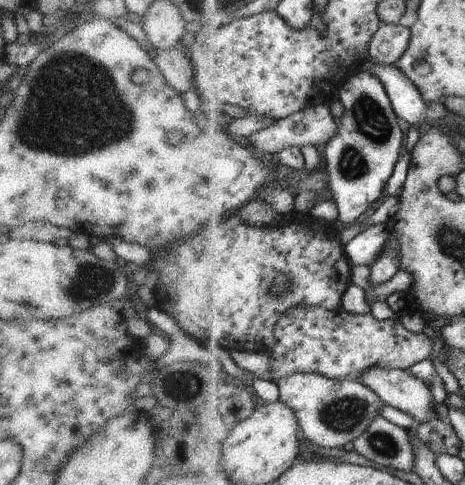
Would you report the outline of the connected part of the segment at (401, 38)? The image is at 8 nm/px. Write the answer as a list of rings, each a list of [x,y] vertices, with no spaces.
[[[382,22],[380,32],[372,41],[372,60],[384,66],[399,66],[404,54],[408,54],[410,44],[412,44],[411,28],[405,28],[404,24]]]

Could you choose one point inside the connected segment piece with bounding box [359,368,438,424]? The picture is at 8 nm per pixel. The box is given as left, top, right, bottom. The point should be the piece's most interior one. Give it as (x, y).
(400, 388)

